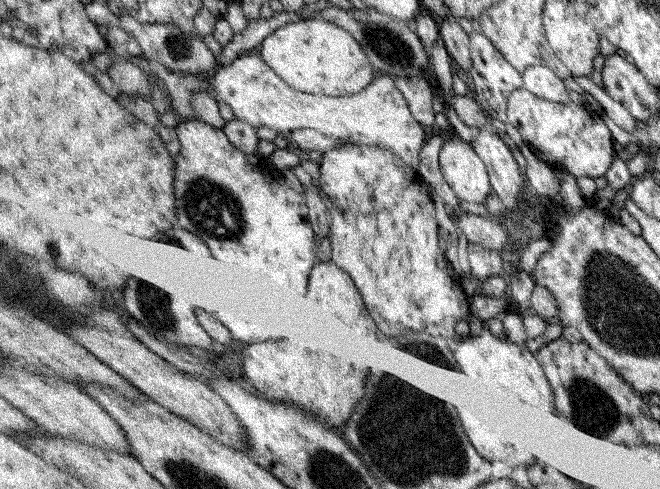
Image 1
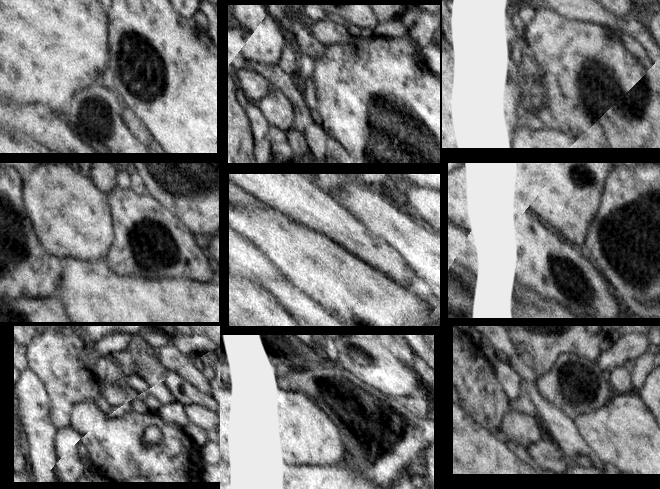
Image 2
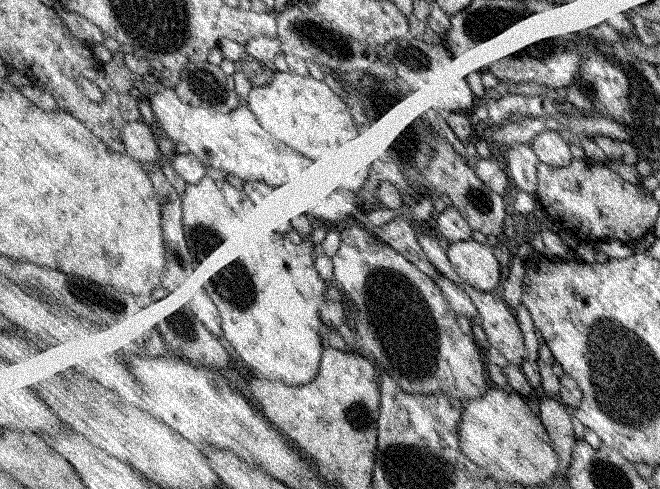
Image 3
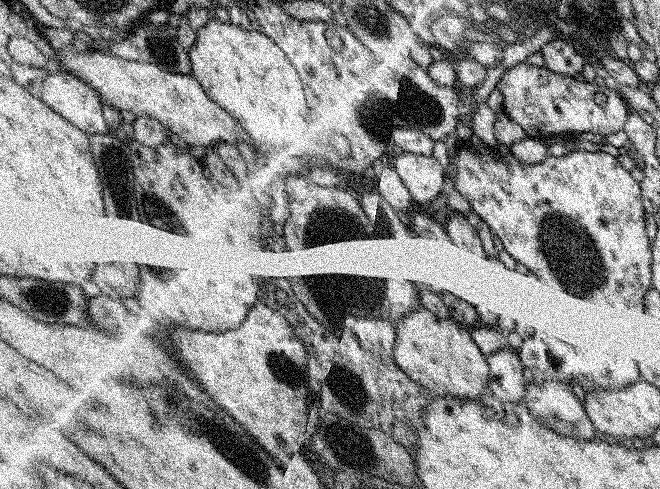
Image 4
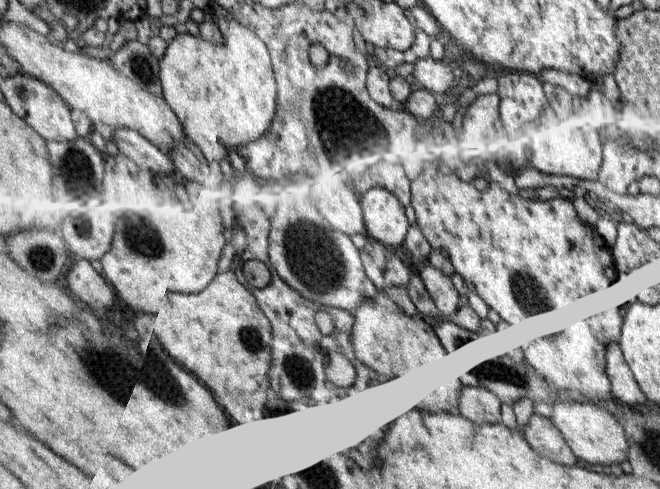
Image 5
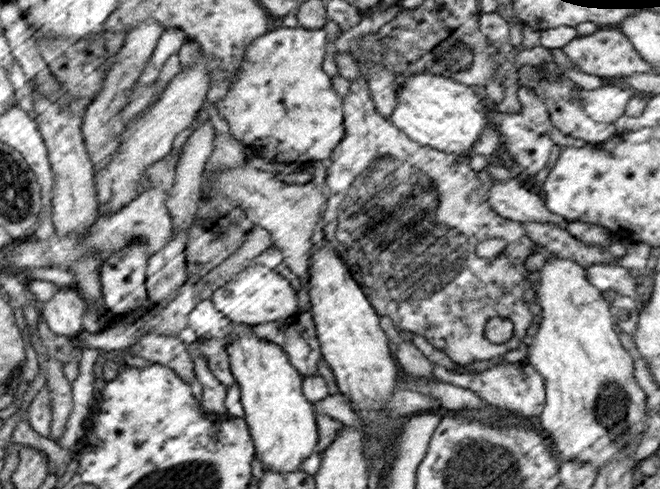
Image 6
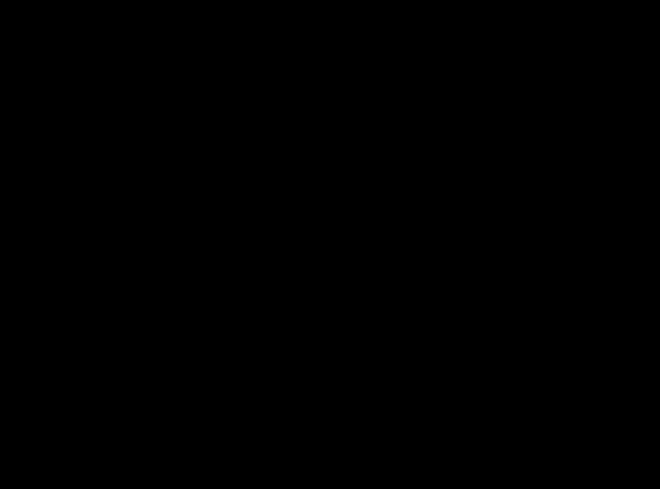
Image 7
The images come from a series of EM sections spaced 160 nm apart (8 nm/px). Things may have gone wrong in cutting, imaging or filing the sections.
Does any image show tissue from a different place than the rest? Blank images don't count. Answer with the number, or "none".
6

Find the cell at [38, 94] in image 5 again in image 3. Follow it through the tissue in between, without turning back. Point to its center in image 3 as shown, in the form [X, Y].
[140, 142]

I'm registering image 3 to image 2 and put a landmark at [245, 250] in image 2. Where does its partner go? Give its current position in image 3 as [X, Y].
[96, 447]

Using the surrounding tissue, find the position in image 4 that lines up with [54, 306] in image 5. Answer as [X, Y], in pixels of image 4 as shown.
[68, 337]

